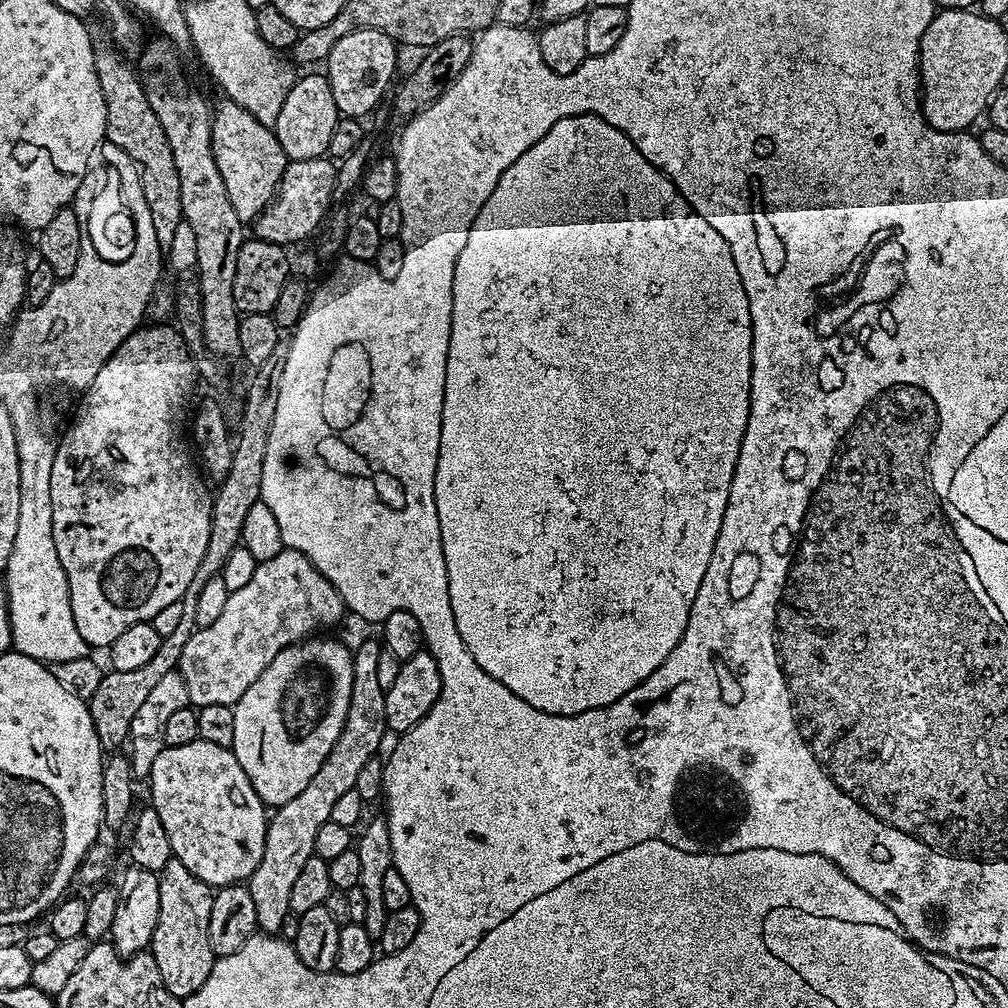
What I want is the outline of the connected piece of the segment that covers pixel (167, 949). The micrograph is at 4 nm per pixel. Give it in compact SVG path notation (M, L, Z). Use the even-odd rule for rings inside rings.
M175 858L166 862L159 878L158 926L154 926L150 951L154 962L158 962L158 974L162 974L166 990L183 998L194 994L210 978L210 970L218 959L210 946L210 906L214 892Z

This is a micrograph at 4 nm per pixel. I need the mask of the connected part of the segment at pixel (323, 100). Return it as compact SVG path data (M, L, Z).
M301 75L292 85L290 94L286 94L282 110L278 110L274 131L289 160L318 158L327 153L330 137L334 135L334 126L340 119L342 117L334 102L334 90L330 90L327 75Z

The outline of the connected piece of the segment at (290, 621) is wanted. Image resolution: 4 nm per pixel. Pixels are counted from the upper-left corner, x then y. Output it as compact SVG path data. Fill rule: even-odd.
M284 547L274 558L259 561L254 578L242 590L228 593L222 615L211 626L197 628L186 642L178 671L186 682L189 701L196 706L236 705L254 678L282 650L315 637L321 630L332 630L328 628L343 616L344 600L336 587L314 567L310 558Z

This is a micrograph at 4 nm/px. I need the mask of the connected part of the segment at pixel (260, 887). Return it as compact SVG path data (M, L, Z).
M379 639L364 640L352 652L352 685L350 686L350 706L346 710L346 722L342 734L338 734L338 742L326 754L322 766L318 766L318 774L306 782L306 790L298 794L298 798L290 798L290 802L279 805L271 813L266 830L266 846L262 850L262 862L258 862L258 870L248 877L246 886L250 890L250 898L254 898L254 911L258 913L256 919L259 931L264 934L279 933L282 926L282 918L292 911L290 906L290 889L294 887L294 882L298 878L298 873L302 871L302 866L314 854L314 838L318 834L326 821L331 818L331 810L336 805L338 798L342 797L346 791L355 788L358 782L358 774L366 762L370 762L377 755L376 752L383 742L384 736L388 732L386 726L386 702L384 701L384 688L378 686L378 658L382 651L382 644Z

